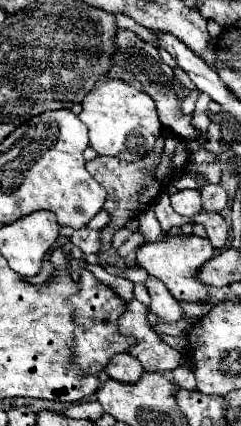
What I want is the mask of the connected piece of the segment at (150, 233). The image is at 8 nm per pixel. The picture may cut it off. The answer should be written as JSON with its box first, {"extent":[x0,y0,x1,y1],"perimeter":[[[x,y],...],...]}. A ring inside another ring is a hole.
{"extent":[137,209,163,241],"perimeter":[[[143,209],[143,211],[139,211],[137,219],[139,219],[139,227],[137,227],[137,231],[145,237],[145,241],[155,241],[155,239],[163,237],[161,225],[159,225],[159,221],[157,221],[157,217],[155,217],[155,213],[153,213],[151,209]]]}

